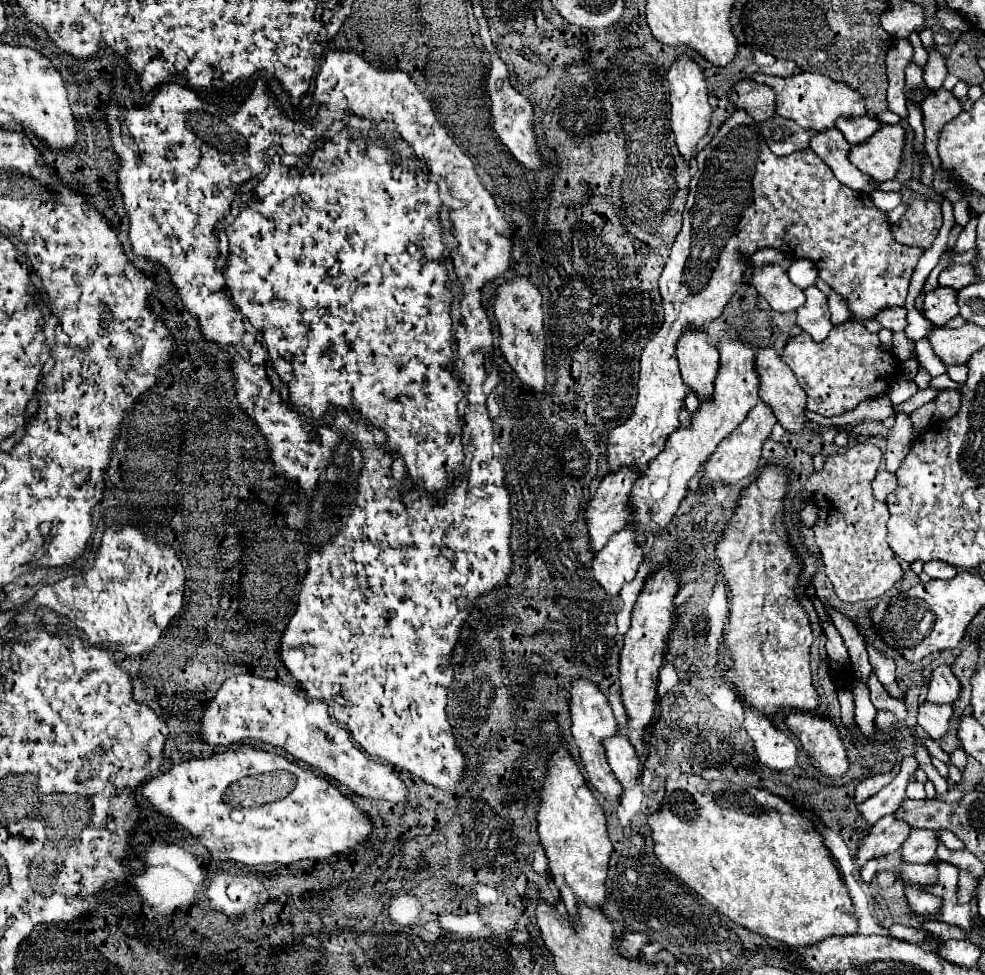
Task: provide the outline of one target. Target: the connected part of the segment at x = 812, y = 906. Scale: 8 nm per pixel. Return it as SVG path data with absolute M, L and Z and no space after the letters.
M676 774L672 780L666 780L666 796L662 800L662 806L658 812L648 816L648 826L652 830L652 840L654 840L654 854L656 858L682 882L686 882L692 890L696 890L706 902L710 902L714 908L724 912L732 922L740 924L742 928L748 928L760 936L784 942L786 946L792 948L802 948L816 944L828 936L846 936L846 934L856 934L858 932L858 920L854 912L854 904L848 896L848 888L836 868L834 858L830 856L830 850L824 846L822 836L816 832L816 826L804 818L798 810L794 810L784 798L770 794L760 788L750 788L746 782L736 782L736 780L704 780L696 774Z

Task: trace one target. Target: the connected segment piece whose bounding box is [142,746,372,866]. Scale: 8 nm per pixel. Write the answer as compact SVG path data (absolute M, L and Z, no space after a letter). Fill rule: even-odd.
M242 746L238 750L228 750L224 754L216 754L206 760L192 760L172 766L168 772L144 782L142 786L142 798L150 802L152 810L156 810L160 816L170 818L172 822L180 824L184 830L188 830L194 838L202 842L202 846L208 848L210 856L218 862L238 862L242 866L258 866L258 864L292 864L304 858L330 858L336 854L346 852L348 848L354 848L362 842L366 842L368 834L372 832L372 822L366 812L362 812L350 798L346 798L336 786L328 784L324 778L314 774L312 770L306 770L284 756L276 756L270 752L262 752L250 746ZM274 770L286 770L296 776L294 790L276 802L258 806L258 808L232 808L230 804L222 802L224 790L242 776L262 774L262 772L274 772Z

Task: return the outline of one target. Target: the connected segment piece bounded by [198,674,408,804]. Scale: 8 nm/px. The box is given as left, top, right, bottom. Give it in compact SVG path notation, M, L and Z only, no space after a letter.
M242 674L228 678L216 696L208 700L200 716L198 736L210 746L232 746L232 744L272 744L284 750L294 760L300 760L322 776L334 778L334 782L346 786L350 792L386 800L392 804L406 804L404 782L384 764L368 758L362 750L352 746L348 732L336 726L328 714L328 704L320 700L302 698L290 686L276 680Z

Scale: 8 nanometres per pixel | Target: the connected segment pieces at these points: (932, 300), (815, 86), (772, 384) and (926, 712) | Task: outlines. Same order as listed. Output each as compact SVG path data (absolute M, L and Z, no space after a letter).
M936 288L926 294L924 298L924 316L934 326L944 326L948 320L958 316L956 304L956 290L952 288Z
M800 72L788 78L776 78L776 76L766 76L766 74L752 74L752 80L758 84L768 84L776 92L776 114L788 120L794 120L798 126L806 130L826 130L834 128L836 120L840 116L864 116L864 100L854 88L842 82L834 82L822 74L810 74L810 72Z
M758 348L756 358L754 358L754 368L760 376L760 400L768 404L778 418L778 422L784 426L788 432L798 432L806 428L806 416L804 416L804 406L806 406L806 394L802 392L800 384L796 382L796 376L790 372L790 368L782 362L776 350L772 348Z
M922 702L918 708L918 726L922 726L932 740L940 740L948 730L952 708L948 704Z

